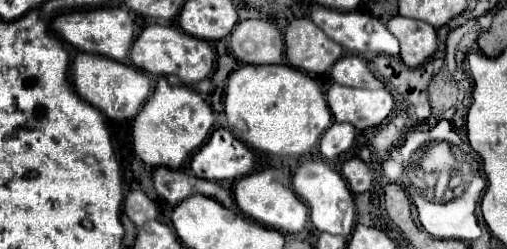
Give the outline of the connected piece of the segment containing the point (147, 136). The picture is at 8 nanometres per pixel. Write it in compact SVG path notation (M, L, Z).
M161 77L155 93L135 117L131 133L133 149L147 165L179 169L181 163L205 143L213 123L213 111L197 91L189 89L187 85L171 85L165 77Z

